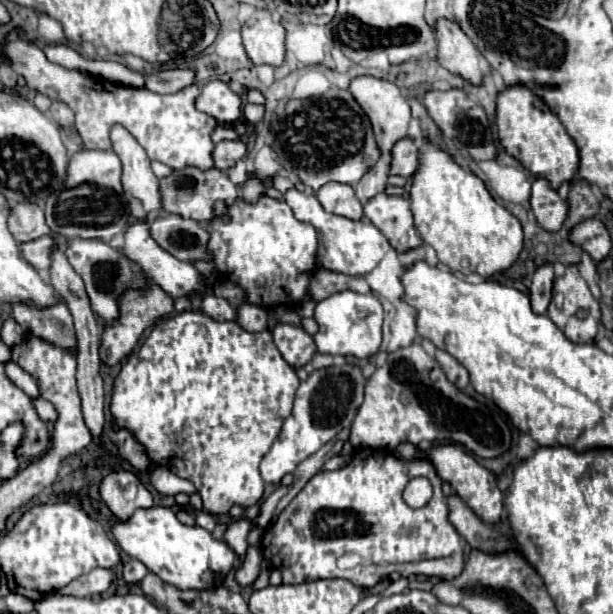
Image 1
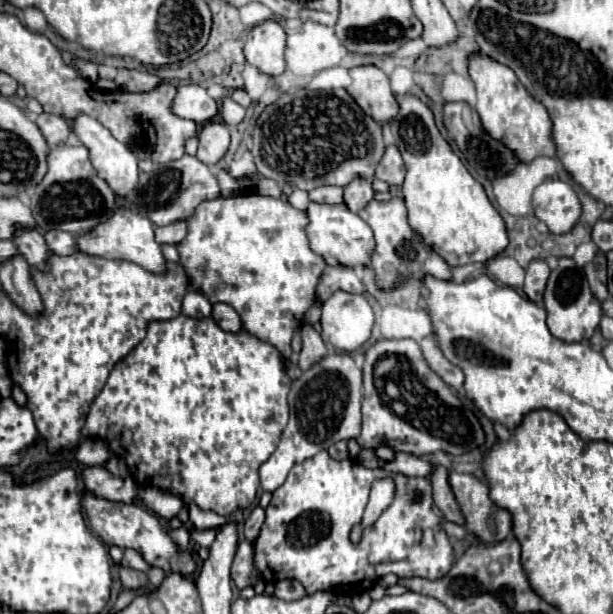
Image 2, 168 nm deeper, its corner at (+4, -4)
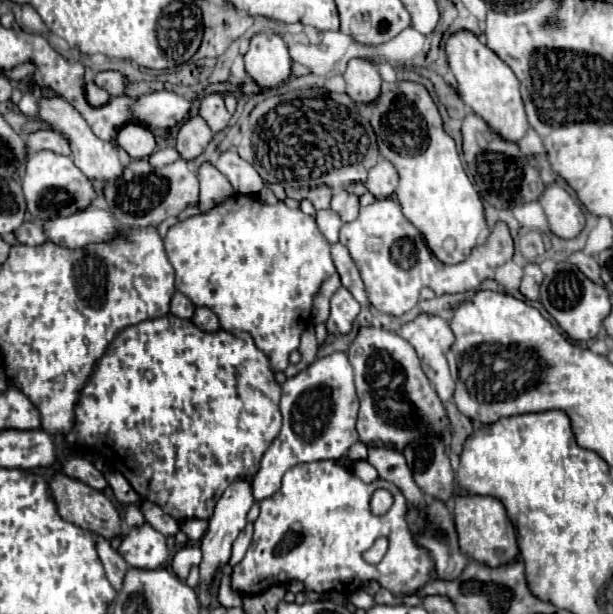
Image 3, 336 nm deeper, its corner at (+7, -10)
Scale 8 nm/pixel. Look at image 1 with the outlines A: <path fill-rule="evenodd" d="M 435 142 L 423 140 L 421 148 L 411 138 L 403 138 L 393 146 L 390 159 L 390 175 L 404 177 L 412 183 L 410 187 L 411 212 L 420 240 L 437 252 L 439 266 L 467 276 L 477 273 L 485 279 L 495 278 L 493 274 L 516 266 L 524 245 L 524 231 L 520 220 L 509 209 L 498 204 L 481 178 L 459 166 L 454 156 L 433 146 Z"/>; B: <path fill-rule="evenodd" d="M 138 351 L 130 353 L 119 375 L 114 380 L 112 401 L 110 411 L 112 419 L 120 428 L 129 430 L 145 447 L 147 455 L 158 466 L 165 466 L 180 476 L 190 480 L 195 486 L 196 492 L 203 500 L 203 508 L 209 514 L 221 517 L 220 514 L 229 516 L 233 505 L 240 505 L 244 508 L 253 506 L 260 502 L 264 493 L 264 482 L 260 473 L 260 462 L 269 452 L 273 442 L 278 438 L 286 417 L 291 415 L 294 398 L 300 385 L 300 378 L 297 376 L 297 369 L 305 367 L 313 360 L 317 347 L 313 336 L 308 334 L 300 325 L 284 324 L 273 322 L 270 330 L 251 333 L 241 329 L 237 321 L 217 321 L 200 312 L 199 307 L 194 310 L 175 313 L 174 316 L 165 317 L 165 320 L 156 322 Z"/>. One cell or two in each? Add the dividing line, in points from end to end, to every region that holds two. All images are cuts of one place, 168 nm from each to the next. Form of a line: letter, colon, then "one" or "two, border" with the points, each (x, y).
A: two, border (420, 149), (418, 151), (418, 165), (410, 180)
B: two, border (270, 330), (274, 346), (282, 357), (296, 370)

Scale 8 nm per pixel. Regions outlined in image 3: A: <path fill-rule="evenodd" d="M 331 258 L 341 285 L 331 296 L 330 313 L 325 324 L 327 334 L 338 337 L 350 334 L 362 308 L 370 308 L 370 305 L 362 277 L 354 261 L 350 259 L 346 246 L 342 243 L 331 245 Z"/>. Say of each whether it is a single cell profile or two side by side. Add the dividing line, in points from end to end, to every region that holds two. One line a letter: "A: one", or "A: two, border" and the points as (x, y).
A: two, border (340, 285), (351, 296), (362, 307)

